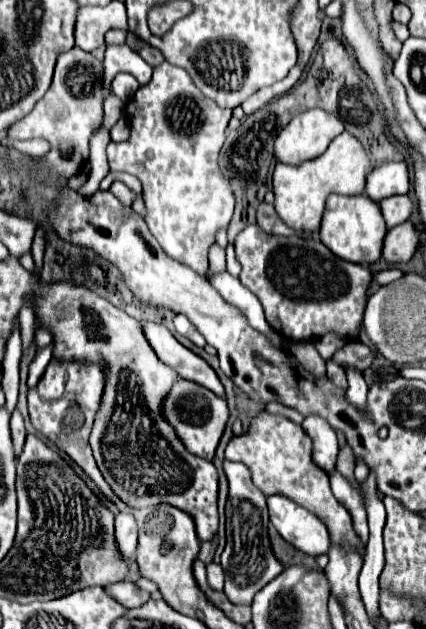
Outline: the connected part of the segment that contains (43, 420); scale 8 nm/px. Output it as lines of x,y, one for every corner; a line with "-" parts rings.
52,358
38,386
28,390
28,412
34,428
48,440
52,440
62,452
66,452
114,502
116,500
114,492
100,474
88,444
88,434
98,414
102,392
104,392
104,368
100,364
70,364
60,358

